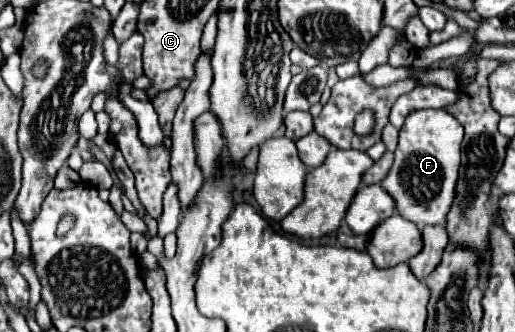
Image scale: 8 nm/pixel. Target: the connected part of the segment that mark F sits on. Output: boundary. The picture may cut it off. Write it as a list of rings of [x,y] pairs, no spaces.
[[[419,109],[413,111],[401,131],[395,151],[395,163],[389,177],[381,183],[385,191],[395,199],[397,211],[421,225],[443,225],[455,199],[457,175],[459,175],[459,145],[463,129],[455,117],[449,117],[443,109]]]

